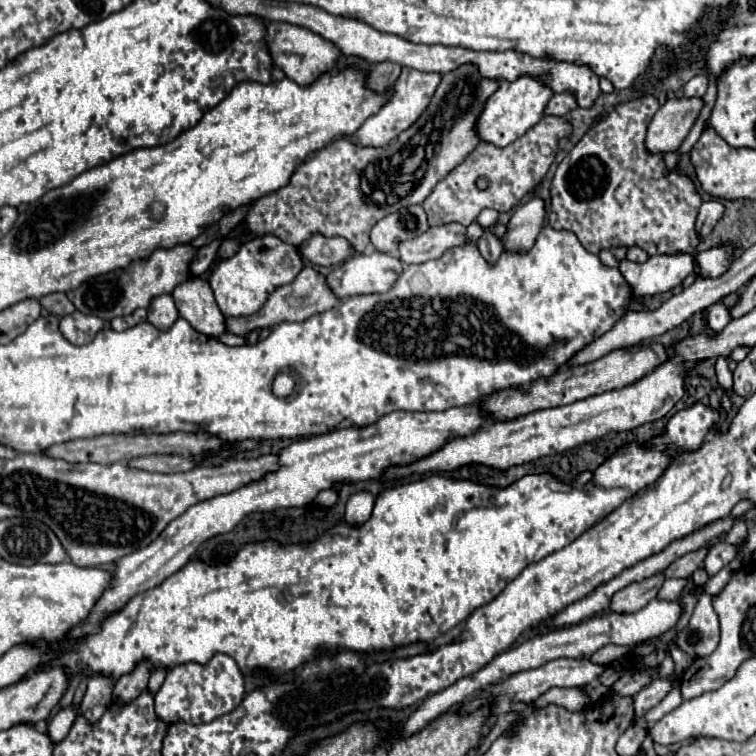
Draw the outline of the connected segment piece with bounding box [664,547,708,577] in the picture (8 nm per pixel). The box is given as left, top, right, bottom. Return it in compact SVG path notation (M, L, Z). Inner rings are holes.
M708 547L676 559L674 563L670 563L664 569L664 577L690 577L698 567L702 567L702 561L704 561L706 551L708 551Z

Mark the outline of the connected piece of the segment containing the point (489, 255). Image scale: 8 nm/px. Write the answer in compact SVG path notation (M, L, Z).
M484 231L480 243L482 243L482 255L484 255L490 263L494 263L494 261L500 257L500 253L502 253L502 239L496 237L496 235L490 233L490 231Z

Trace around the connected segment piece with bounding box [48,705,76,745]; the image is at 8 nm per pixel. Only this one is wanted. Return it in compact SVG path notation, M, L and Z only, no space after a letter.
M70 705L70 707L62 709L62 711L50 721L50 725L48 725L48 737L50 737L50 741L52 741L54 745L60 743L60 741L68 735L74 719L76 719L76 709Z

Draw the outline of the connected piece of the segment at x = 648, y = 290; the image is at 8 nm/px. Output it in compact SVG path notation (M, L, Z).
M690 253L652 255L644 263L622 259L618 267L640 297L652 297L680 285L694 271L694 257Z

